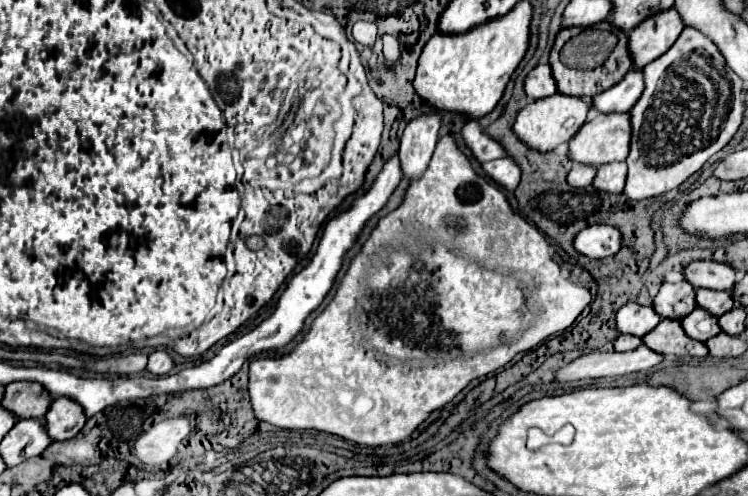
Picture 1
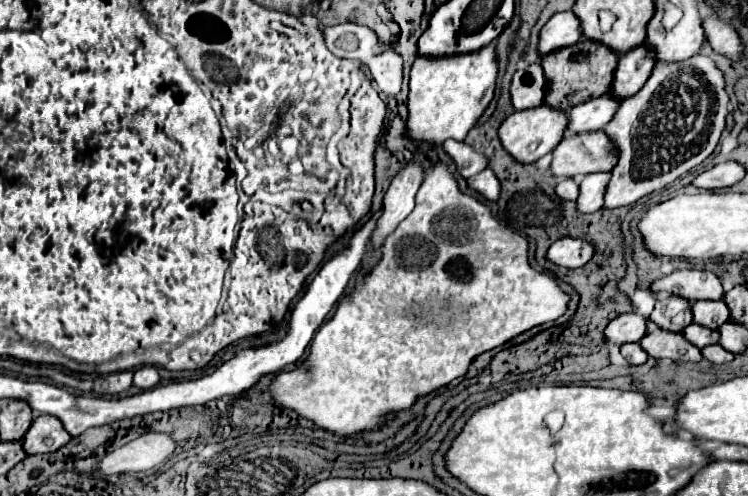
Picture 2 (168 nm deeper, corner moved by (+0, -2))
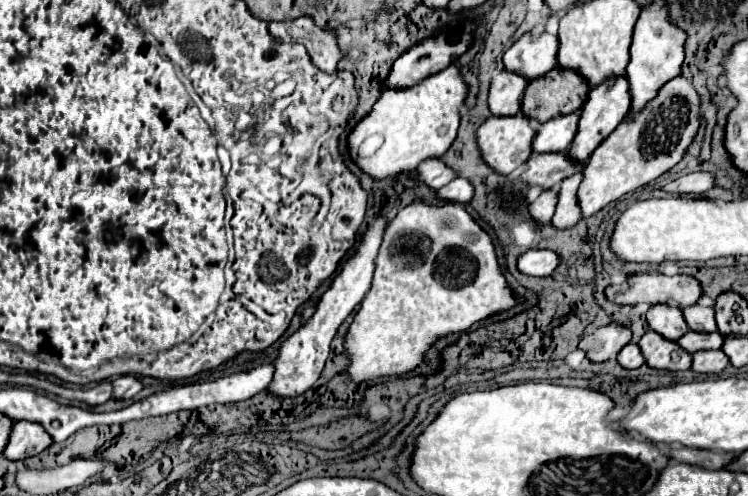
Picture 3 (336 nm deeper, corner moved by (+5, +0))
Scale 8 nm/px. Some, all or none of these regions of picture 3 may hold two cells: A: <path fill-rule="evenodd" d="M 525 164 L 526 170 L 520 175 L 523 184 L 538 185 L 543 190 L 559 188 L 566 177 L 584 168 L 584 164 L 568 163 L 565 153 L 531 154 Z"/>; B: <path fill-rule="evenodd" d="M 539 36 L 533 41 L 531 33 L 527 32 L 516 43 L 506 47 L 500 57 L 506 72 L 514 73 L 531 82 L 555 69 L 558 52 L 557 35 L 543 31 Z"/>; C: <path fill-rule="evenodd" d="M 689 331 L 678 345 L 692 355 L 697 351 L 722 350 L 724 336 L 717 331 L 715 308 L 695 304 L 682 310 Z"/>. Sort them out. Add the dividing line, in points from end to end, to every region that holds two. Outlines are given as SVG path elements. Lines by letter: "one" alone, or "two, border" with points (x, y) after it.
A: one
B: one
C: two, border (689, 330), (700, 332), (716, 330)

